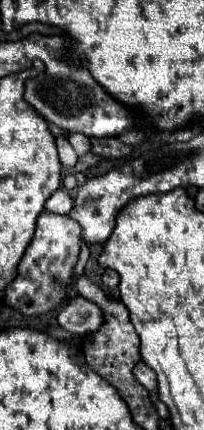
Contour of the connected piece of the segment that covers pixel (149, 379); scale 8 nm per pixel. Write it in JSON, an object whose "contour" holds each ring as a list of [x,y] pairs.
{"contour":[[[139,361],[139,363],[135,365],[133,375],[135,375],[135,379],[137,379],[137,381],[147,389],[147,391],[151,391],[151,389],[155,389],[155,387],[157,387],[155,371],[151,371],[151,367],[147,367],[143,361]]]}

